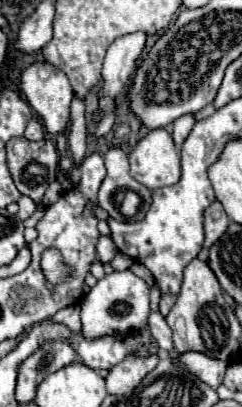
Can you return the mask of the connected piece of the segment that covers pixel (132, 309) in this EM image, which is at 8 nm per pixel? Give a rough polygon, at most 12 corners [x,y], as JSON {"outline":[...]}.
{"outline":[[131,270],[103,276],[79,302],[97,340],[147,324],[149,288]]}

